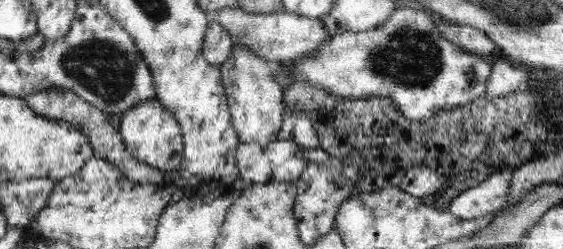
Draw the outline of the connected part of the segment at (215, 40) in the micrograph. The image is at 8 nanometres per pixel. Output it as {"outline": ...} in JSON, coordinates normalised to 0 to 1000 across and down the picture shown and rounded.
{"outline":[[[369,68],[364,173],[361,173],[361,225],[368,249],[389,273],[407,229],[414,197],[414,161],[405,124],[396,116],[377,68]]]}

